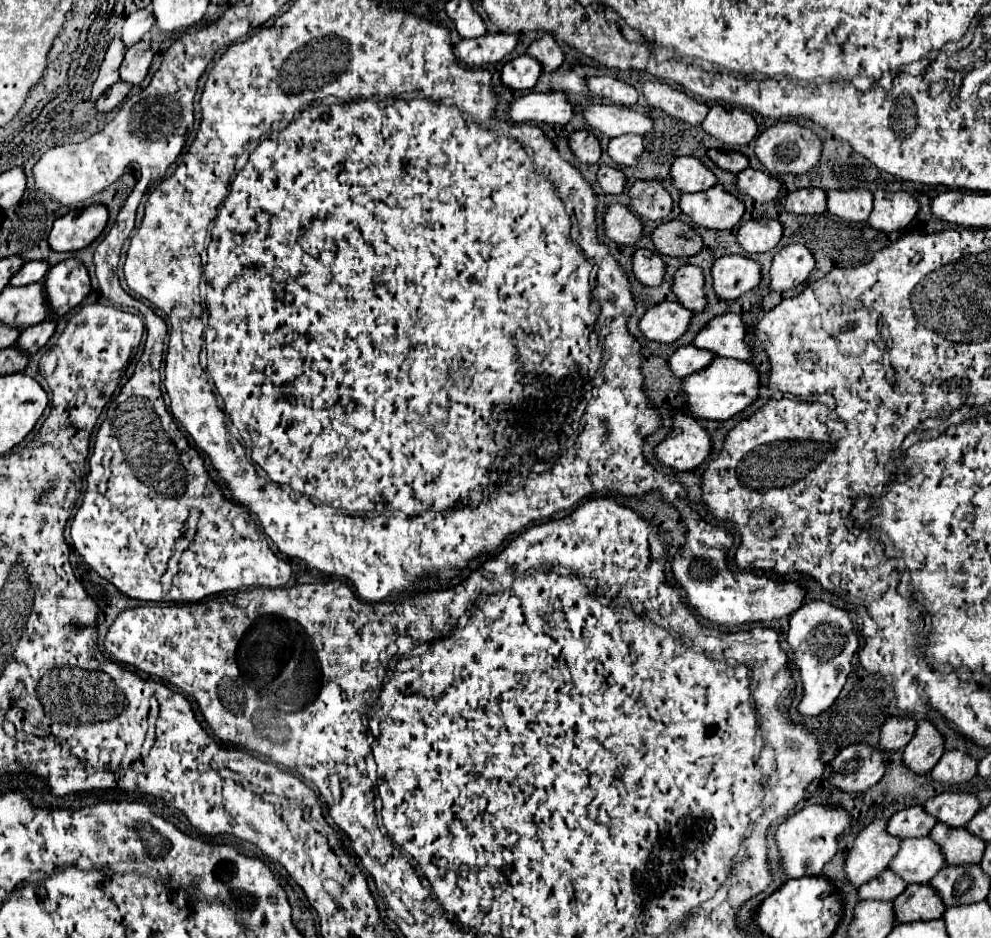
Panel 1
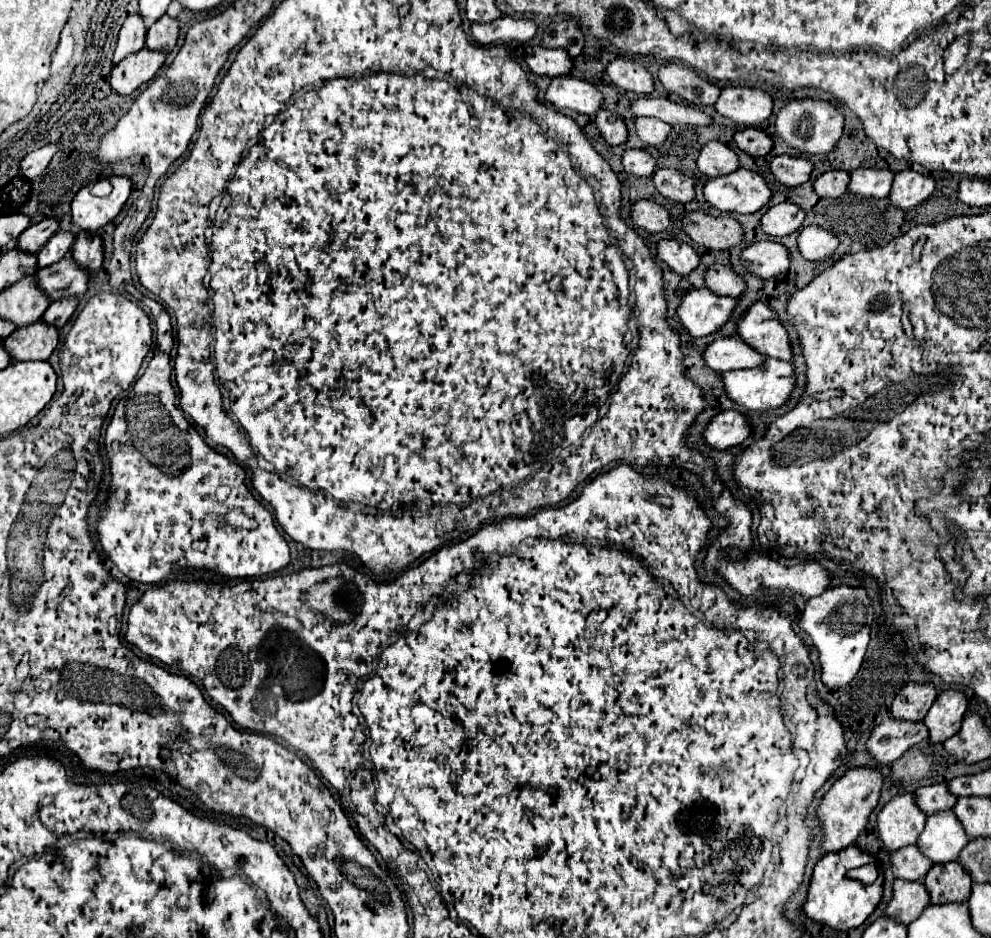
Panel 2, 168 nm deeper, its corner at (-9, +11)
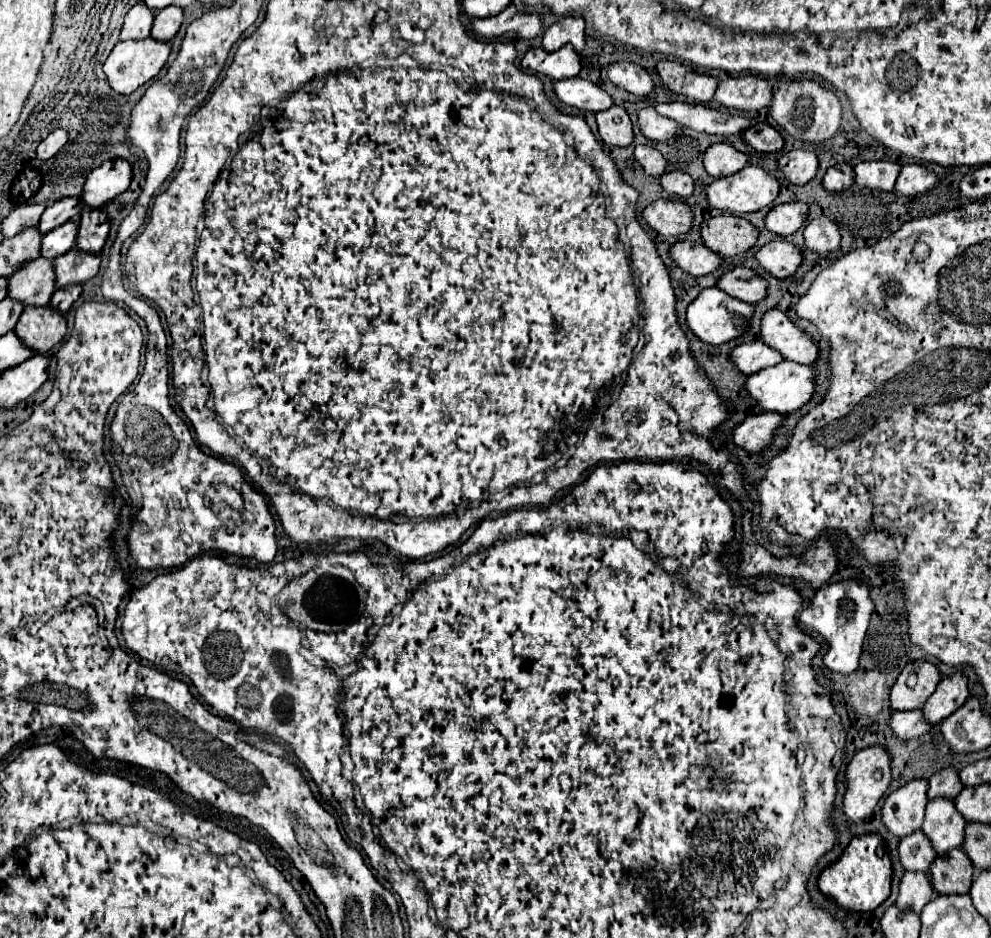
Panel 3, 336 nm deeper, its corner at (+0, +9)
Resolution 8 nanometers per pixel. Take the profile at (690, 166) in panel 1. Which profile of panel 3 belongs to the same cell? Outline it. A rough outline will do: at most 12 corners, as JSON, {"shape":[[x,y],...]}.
{"shape":[[711,144],[703,164],[713,178],[743,170],[747,156],[731,144]]}

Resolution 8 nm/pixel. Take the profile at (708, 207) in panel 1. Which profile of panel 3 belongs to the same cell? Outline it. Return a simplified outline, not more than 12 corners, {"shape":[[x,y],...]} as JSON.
{"shape":[[761,166],[707,186],[713,208],[757,212],[779,194],[779,180]]}

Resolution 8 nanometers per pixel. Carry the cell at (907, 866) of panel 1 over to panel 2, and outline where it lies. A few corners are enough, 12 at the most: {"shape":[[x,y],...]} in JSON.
{"shape":[[954,812],[926,818],[918,848],[934,864],[968,844]]}

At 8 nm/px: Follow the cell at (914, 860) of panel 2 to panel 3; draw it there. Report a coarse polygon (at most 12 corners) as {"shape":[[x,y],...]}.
{"shape":[[915,830],[901,838],[899,858],[905,870],[927,872],[937,852]]}

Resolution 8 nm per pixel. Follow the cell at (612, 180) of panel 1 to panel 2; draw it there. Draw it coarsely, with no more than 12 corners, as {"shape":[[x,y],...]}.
{"shape":[[626,150],[622,166],[628,174],[650,176],[656,158],[646,150]]}

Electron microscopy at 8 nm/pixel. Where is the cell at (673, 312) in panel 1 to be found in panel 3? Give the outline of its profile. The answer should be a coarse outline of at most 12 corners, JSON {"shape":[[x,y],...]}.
{"shape":[[713,286],[687,308],[687,326],[707,344],[743,336],[733,316],[755,306]]}

